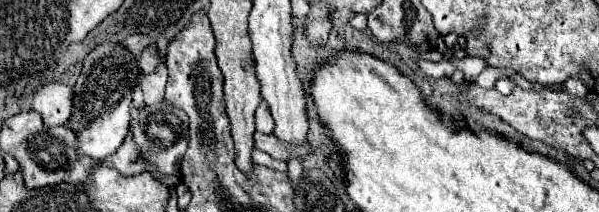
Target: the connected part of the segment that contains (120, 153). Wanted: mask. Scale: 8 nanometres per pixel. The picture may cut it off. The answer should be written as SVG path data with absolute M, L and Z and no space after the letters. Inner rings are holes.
M132 133L124 139L124 143L118 147L118 151L110 157L110 163L114 169L118 169L122 175L138 175L140 171L146 171L146 163L138 157L138 147L132 139Z

